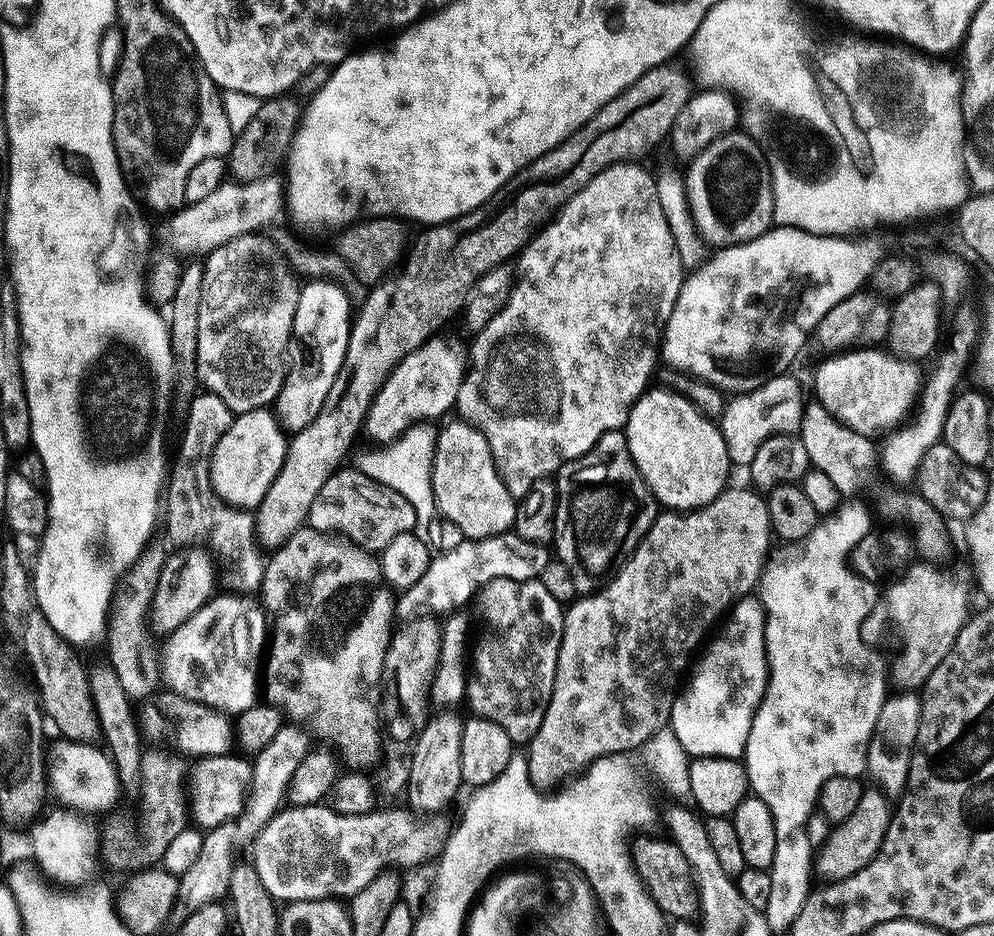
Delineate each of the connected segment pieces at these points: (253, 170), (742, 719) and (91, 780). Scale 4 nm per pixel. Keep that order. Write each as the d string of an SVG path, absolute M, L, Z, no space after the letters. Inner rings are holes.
M281 94L265 99L258 114L250 122L246 122L243 130L235 133L232 151L226 157L226 164L237 181L261 180L263 176L273 175L277 171L276 164L285 163L302 119L301 105L296 105L290 97L291 95Z
M745 598L740 600L739 602L737 602L737 604L732 605L730 609L730 619L723 625L723 627L724 626L724 636L718 637L712 645L710 645L711 643L709 643L707 645L707 648L709 647L708 653L706 653L705 656L697 662L697 664L695 661L694 671L691 673L691 676L693 675L692 681L689 682L688 689L686 689L686 684L686 687L683 689L683 691L681 691L679 695L677 695L674 706L672 707L672 718L670 721L671 730L678 738L678 742L682 742L684 751L687 752L689 757L692 758L699 758L701 756L714 756L726 760L735 761L737 758L743 757L744 747L746 746L746 742L748 741L750 726L752 725L752 719L754 718L754 714L756 713L756 707L760 705L760 700L764 696L764 691L766 690L766 686L768 685L768 651L766 650L766 638L764 637L764 605L761 604L759 599L756 598Z
M61 739L61 744L53 750L52 776L50 772L50 792L57 796L59 803L64 805L67 809L75 809L83 814L93 814L92 812L104 812L108 814L113 811L112 808L116 803L120 804L121 787L116 773L116 768L112 762L111 756L103 747L95 748L92 744L78 744L73 739Z

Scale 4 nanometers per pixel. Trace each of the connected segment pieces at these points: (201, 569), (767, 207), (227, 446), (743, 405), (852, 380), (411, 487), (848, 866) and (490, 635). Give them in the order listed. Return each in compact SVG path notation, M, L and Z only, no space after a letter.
M184 546L181 552L176 552L173 556L171 553L162 566L156 593L152 599L151 627L156 627L158 631L164 632L163 634L178 630L182 622L190 619L207 600L212 599L217 591L216 580L218 584L218 568L214 563L213 553L207 547Z
M743 130L717 135L712 143L695 153L693 160L696 161L686 168L688 204L709 245L745 244L773 227L772 170L753 136Z
M255 408L249 412L239 413L233 419L230 430L222 434L214 450L210 468L212 489L229 506L249 510L258 509L266 490L270 490L274 478L278 478L282 470L284 460L288 456L290 440L287 435L284 437L285 429L277 413L273 412L268 408Z
M792 374L774 376L759 384L754 390L733 395L724 405L724 415L718 427L724 436L728 458L732 464L751 464L758 446L774 434L782 432L799 433L806 397Z
M856 346L851 350L829 356L832 357L822 361L816 368L817 396L815 397L819 403L824 404L843 424L850 426L855 432L860 432L869 438L875 437L875 432L880 432L883 428L895 429L913 409L922 387L922 368L919 363L904 360L903 357L880 346Z
M413 426L400 437L399 440L389 443L385 452L370 452L358 461L361 472L365 472L378 483L390 486L390 490L398 490L410 506L414 506L416 527L414 533L417 538L426 540L424 526L431 518L438 516L436 499L432 489L432 457L434 455L434 432L428 426Z
M865 787L862 802L858 802L854 814L846 818L846 822L835 825L831 829L828 839L819 845L814 856L814 872L817 877L825 876L825 881L841 880L875 860L880 854L880 847L886 838L886 830L892 821L893 805L888 805L888 800L879 787Z
M537 578L535 580L492 580L489 584L479 589L478 601L480 600L480 616L484 619L484 624L488 629L484 632L484 637L480 640L480 645L474 648L474 675L469 679L468 690L466 693L466 704L473 708L475 715L481 720L489 720L498 726L502 726L502 730L506 730L506 734L510 734L513 745L527 745L533 738L534 734L538 734L538 726L542 726L542 718L546 706L552 697L554 690L554 678L558 670L558 650L562 646L562 634L564 633L564 614L565 609L558 601L546 591L546 586L542 586L542 582Z

